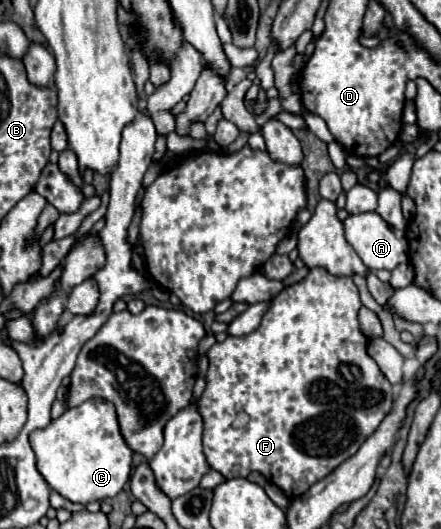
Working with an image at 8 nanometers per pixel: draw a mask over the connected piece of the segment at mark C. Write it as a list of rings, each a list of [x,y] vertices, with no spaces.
[[[87,400],[77,408],[69,408],[63,412],[61,418],[53,420],[47,428],[43,430],[35,430],[31,436],[31,448],[35,452],[37,458],[37,470],[43,476],[43,480],[51,486],[51,490],[59,492],[63,498],[67,498],[69,502],[75,504],[89,504],[95,500],[105,500],[105,498],[113,498],[129,480],[129,472],[131,472],[131,448],[125,444],[121,432],[119,432],[119,424],[117,424],[117,414],[113,404],[105,402],[105,400]]]

